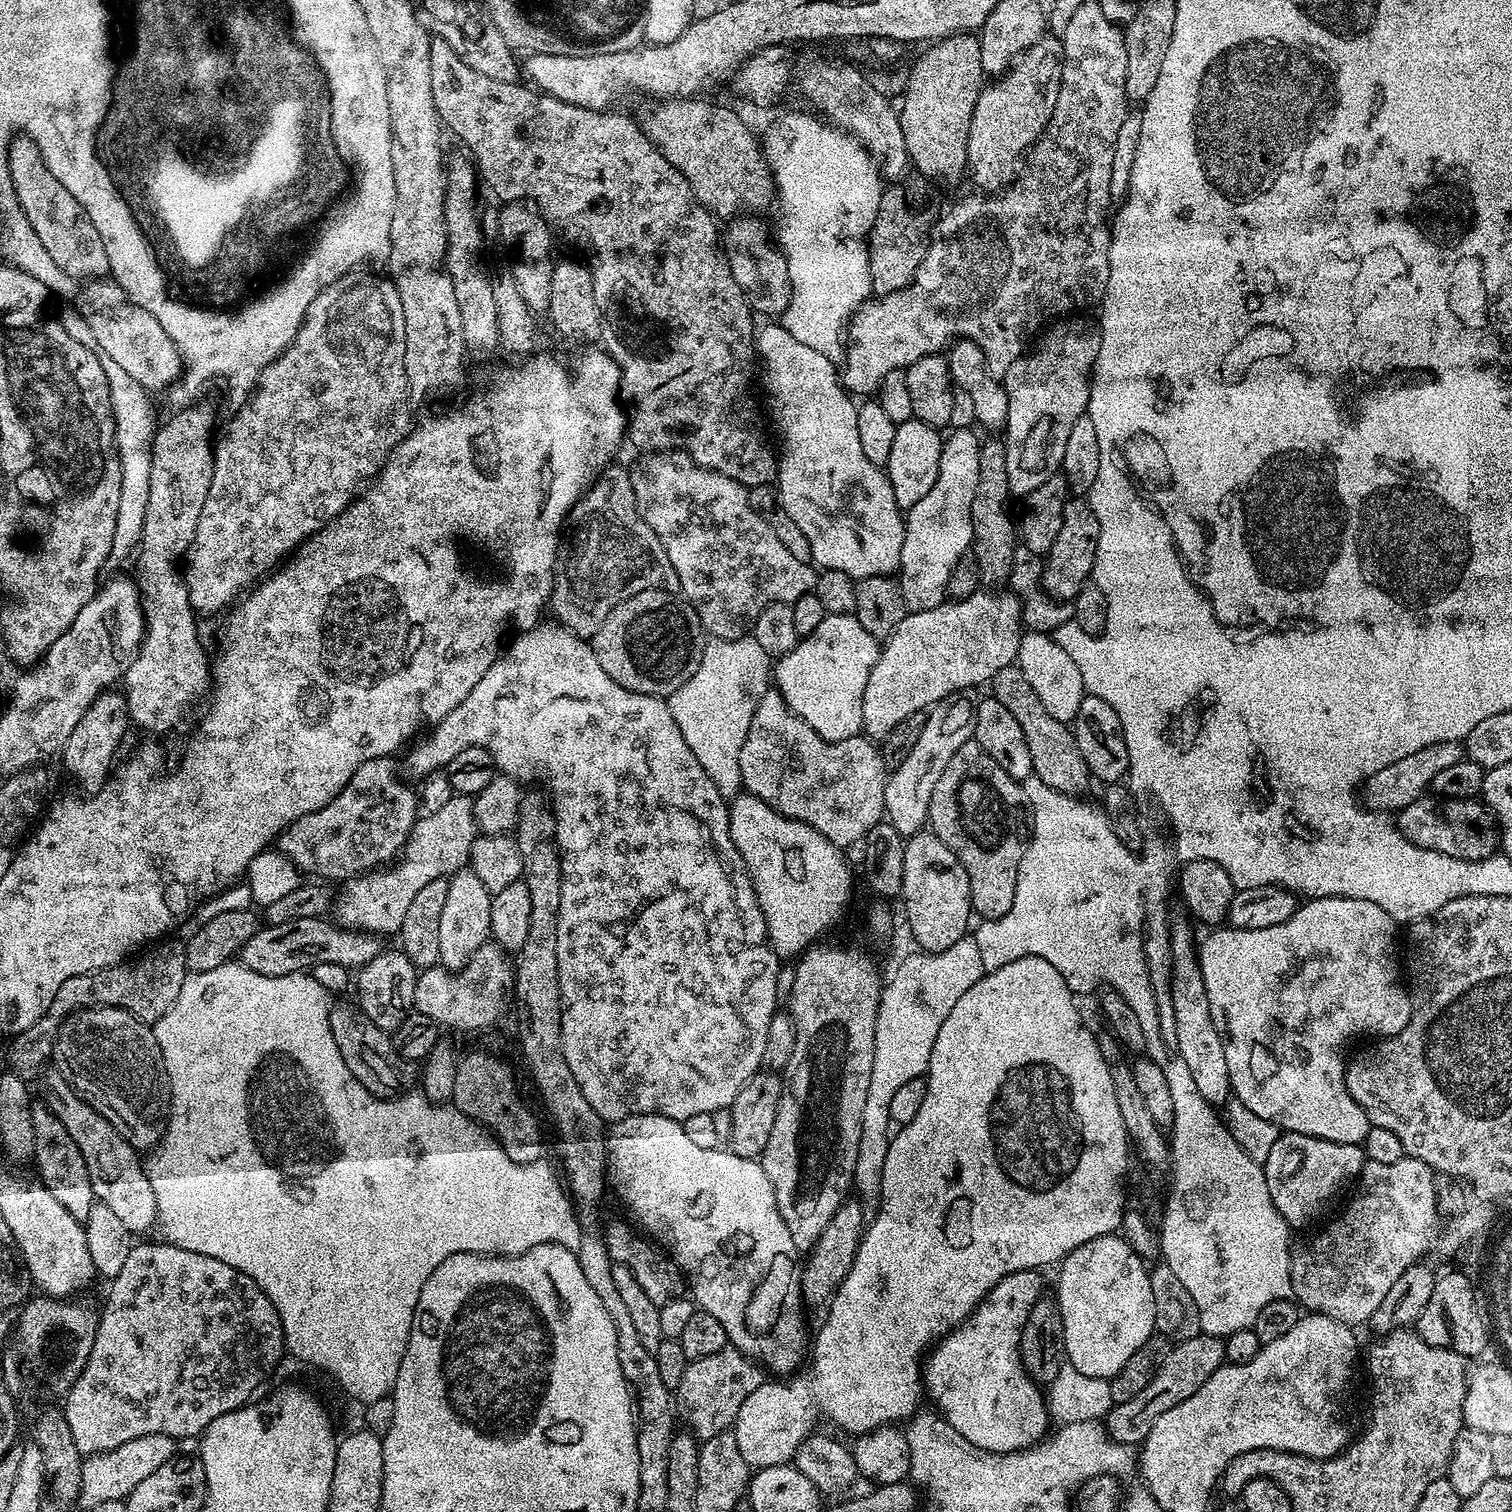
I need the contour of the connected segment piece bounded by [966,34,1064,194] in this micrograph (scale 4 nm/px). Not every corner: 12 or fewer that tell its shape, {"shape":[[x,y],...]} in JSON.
{"shape":[[1061,37],[985,83],[967,171],[988,194],[1016,179],[1058,102]]}

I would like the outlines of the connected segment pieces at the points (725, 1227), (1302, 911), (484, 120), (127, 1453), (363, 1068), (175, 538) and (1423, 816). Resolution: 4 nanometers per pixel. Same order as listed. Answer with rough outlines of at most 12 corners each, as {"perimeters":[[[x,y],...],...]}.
{"perimeters":[[[628,1116],[606,1176],[769,1373],[805,1363],[763,1163]],[[1317,896],[1198,944],[1235,1099],[1363,1145],[1352,1040],[1412,998],[1397,921]],[[470,70],[440,123],[592,243],[627,439],[773,483],[752,305],[636,120]],[[146,1434],[80,1465],[79,1507],[124,1500],[177,1441]],[[333,1003],[330,1034],[350,1074],[391,1098],[418,1080],[359,1004]],[[211,406],[157,427],[129,721],[182,727],[212,687],[176,559],[214,474]],[[1425,794],[1394,823],[1421,852],[1497,855],[1500,829],[1480,798]]]}

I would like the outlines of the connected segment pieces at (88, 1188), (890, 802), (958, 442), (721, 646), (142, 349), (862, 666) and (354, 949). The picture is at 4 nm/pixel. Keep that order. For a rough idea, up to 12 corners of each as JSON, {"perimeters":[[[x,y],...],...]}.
{"perimeters":[[[33,1103],[35,1175],[82,1222],[98,1201],[66,1126]],[[947,696],[884,787],[886,819],[903,829],[904,788],[920,816],[942,770],[973,739],[975,699]],[[944,440],[938,482],[907,509],[898,579],[909,610],[945,603],[972,546],[982,443]],[[756,637],[709,639],[668,709],[718,794],[738,757],[770,658]],[[112,278],[78,311],[96,348],[146,390],[171,389],[180,351]],[[827,615],[775,661],[775,691],[822,738],[861,735],[880,649]],[[315,916],[261,926],[240,948],[254,974],[358,970],[376,933]]]}

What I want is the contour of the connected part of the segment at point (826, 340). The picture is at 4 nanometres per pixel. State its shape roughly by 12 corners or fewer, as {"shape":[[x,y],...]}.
{"shape":[[808,112],[762,133],[782,323],[840,362],[872,292],[882,172]]}

